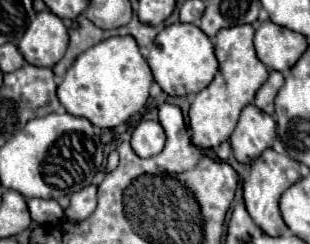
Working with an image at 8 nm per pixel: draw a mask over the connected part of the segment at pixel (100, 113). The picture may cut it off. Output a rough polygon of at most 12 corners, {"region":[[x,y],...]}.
{"region":[[132,36],[82,52],[58,84],[72,116],[116,128],[152,72]]}

